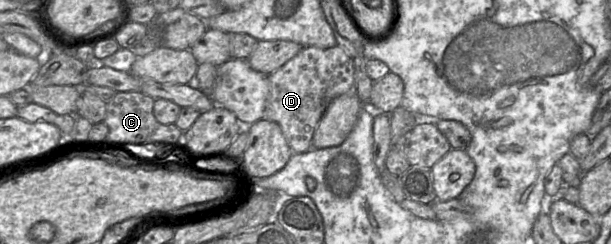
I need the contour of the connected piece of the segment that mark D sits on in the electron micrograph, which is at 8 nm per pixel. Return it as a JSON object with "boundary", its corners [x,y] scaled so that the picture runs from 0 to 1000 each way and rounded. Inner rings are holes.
{"boundary":[[[555,189],[535,201],[496,193],[462,275],[439,307],[440,381],[430,484],[460,520],[480,631],[511,602],[511,566],[535,434],[550,398],[581,377],[576,238]]]}

